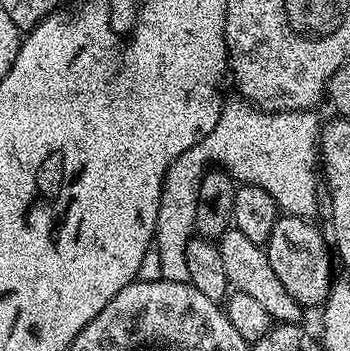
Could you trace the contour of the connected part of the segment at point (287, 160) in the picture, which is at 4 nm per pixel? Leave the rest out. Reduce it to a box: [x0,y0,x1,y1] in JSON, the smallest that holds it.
[154,100,320,282]

